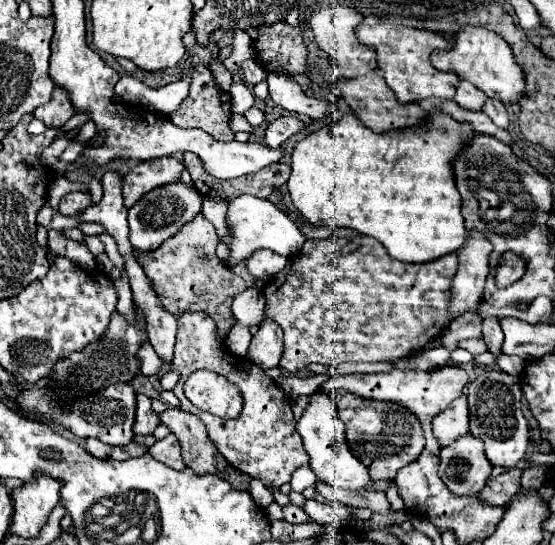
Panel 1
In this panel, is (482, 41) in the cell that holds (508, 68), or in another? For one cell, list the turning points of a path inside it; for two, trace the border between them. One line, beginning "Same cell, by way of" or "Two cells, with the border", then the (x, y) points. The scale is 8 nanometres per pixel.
Same cell, by way of (491, 58)

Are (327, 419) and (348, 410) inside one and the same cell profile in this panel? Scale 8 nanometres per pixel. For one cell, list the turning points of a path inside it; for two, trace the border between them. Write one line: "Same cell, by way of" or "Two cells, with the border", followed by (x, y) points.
Two cells, with the border (332, 395), (340, 419), (345, 425), (345, 436), (348, 447), (351, 449), (351, 454), (357, 460), (360, 460), (364, 467), (367, 467), (372, 483)

